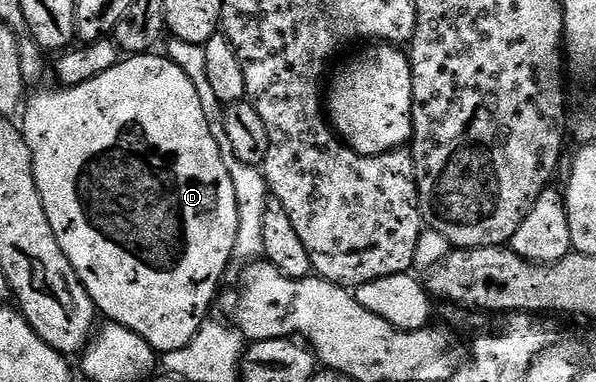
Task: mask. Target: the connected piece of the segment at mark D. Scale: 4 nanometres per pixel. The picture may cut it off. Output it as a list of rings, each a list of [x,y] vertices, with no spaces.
[[[151,51],[127,56],[119,60],[116,67],[104,71],[104,75],[88,79],[88,83],[40,90],[34,98],[31,96],[25,102],[20,128],[22,138],[32,151],[36,187],[40,191],[48,223],[52,223],[56,243],[60,243],[60,251],[68,255],[68,263],[72,263],[80,283],[84,283],[88,295],[94,300],[95,310],[101,316],[103,313],[113,324],[128,327],[128,331],[136,331],[136,335],[140,335],[144,343],[152,346],[155,353],[165,355],[180,351],[180,347],[188,344],[211,316],[210,308],[222,285],[222,276],[230,261],[235,260],[234,248],[240,215],[236,203],[236,187],[232,187],[232,175],[228,175],[228,167],[224,167],[220,147],[216,147],[216,139],[208,127],[204,107],[200,107],[200,95],[196,95],[192,79],[188,79],[188,75],[184,75],[182,68],[171,61],[169,56],[157,57],[156,54],[157,52]]]

